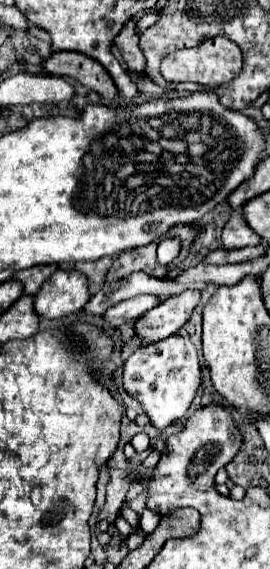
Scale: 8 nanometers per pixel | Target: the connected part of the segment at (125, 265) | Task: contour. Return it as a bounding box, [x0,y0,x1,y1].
[106,241,170,283]

